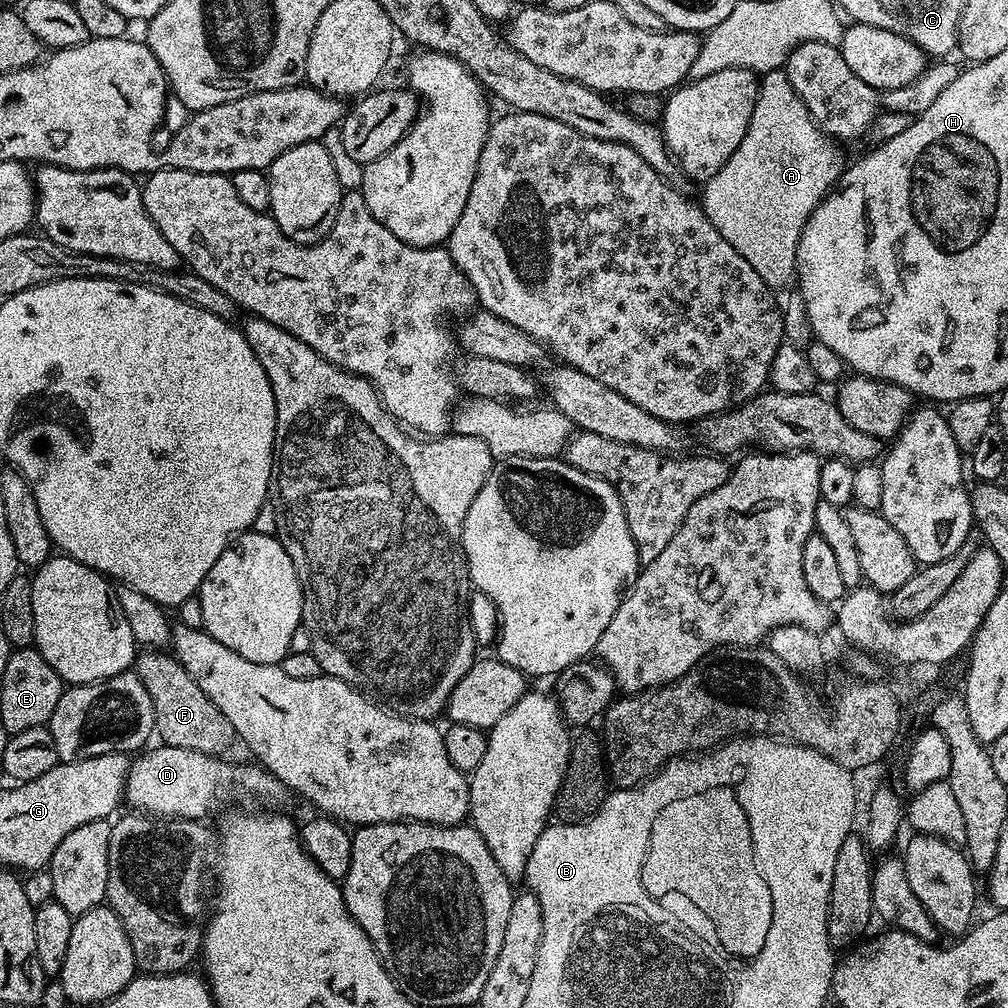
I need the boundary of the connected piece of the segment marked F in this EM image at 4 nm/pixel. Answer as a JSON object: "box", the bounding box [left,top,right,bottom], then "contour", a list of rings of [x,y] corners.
{"box":[134,650,238,756],"contour":[[[144,650],[136,657],[134,665],[136,677],[146,686],[146,694],[150,694],[150,702],[154,702],[157,737],[170,746],[182,746],[186,750],[198,750],[207,756],[220,756],[238,737],[234,726],[226,719],[226,714],[202,694],[202,689],[194,678],[175,658],[164,650]]]}

